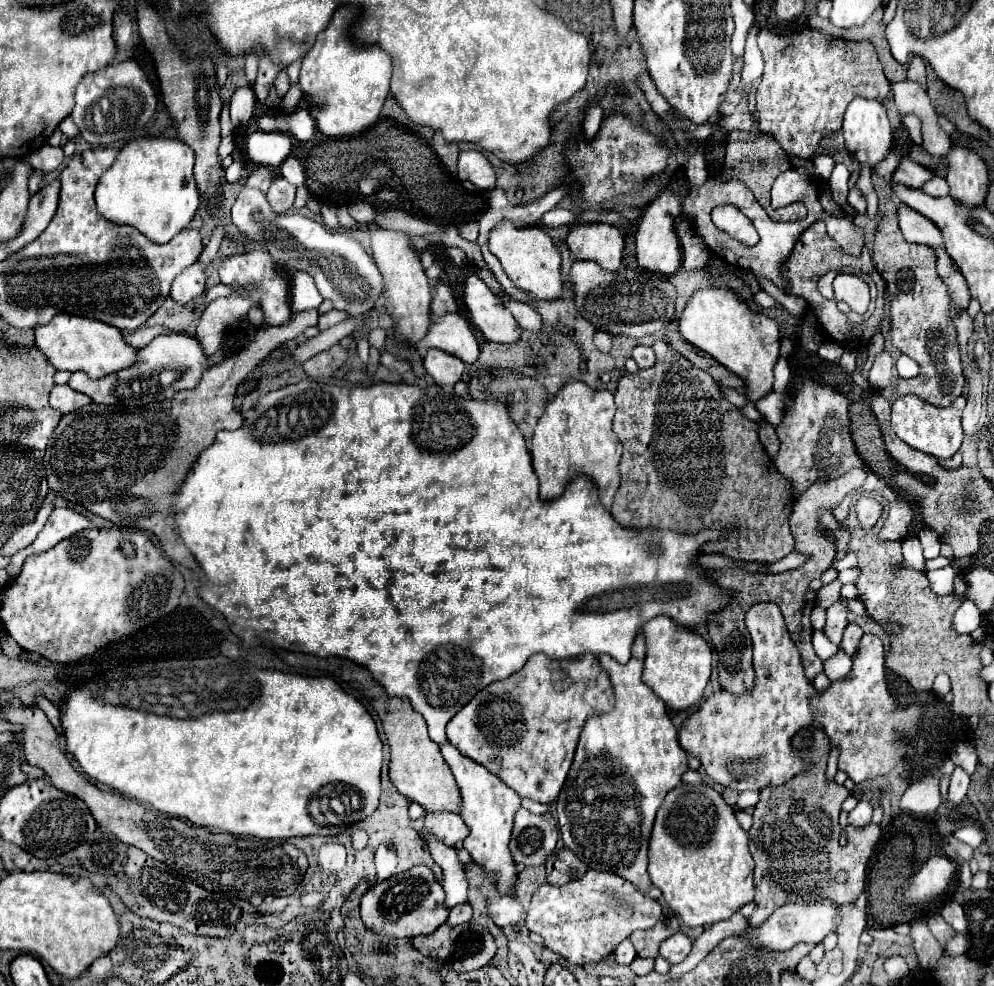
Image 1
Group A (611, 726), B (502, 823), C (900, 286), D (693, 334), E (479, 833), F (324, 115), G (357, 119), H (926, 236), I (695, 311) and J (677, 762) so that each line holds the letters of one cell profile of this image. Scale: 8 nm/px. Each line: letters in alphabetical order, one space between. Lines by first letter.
A J
B E
C
D I
F G
H

